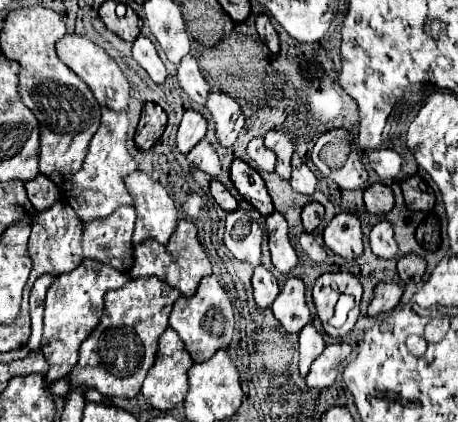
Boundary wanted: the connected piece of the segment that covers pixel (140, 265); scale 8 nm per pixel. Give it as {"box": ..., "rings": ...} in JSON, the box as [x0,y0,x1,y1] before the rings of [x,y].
{"box":[129,219,211,297],"rings":[[[181,219],[167,245],[161,245],[153,239],[147,239],[145,243],[137,245],[135,247],[135,261],[133,261],[133,267],[131,267],[129,275],[133,279],[135,277],[151,277],[151,275],[159,277],[165,283],[179,289],[185,297],[193,297],[195,289],[199,287],[199,281],[203,277],[211,275],[211,263],[209,263],[199,239],[197,239],[197,227],[191,221]]]}

